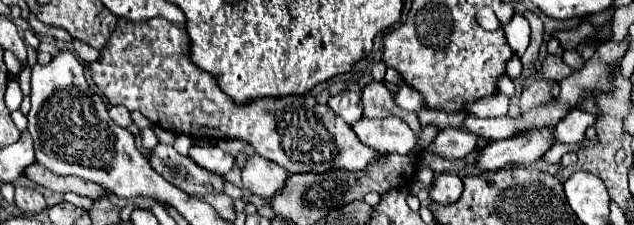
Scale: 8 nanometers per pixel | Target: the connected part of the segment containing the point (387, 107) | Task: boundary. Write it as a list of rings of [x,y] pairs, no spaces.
[[[385,83],[365,85],[365,89],[361,93],[361,101],[363,101],[363,117],[389,117],[389,115],[395,115],[395,117],[403,119],[409,127],[413,127],[413,131],[417,131],[417,127],[421,127],[415,113],[403,111],[393,103],[393,93],[385,87]]]

